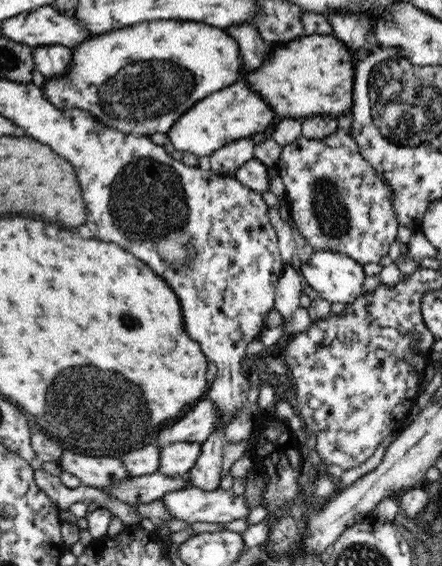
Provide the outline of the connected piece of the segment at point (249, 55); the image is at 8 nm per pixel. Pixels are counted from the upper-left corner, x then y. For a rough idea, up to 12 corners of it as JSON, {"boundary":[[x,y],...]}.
{"boundary":[[255,24],[224,30],[239,43],[242,68],[261,68],[271,49]]}

